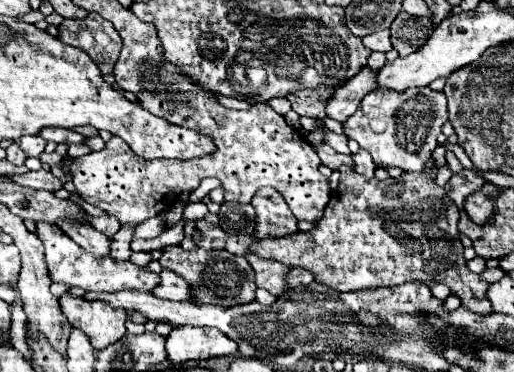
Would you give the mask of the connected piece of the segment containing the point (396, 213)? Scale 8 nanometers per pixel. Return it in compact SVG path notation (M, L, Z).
M325 143L317 145L315 151L323 165L333 171L339 169L341 179L323 217L311 231L257 239L255 235L225 233L219 225L199 219L195 221L195 231L201 233L201 239L193 239L193 243L201 249L225 249L233 255L253 253L261 259L273 259L287 267L307 269L315 275L315 281L335 291L395 287L403 283L421 283L431 287L435 283L443 283L469 311L479 315L493 313L487 299L489 283L471 273L463 257L465 247L459 241L457 229L461 211L449 199L447 191L431 177L431 169L435 167L433 157L425 163L421 173L401 173L397 179L367 179L351 169L351 155L341 155Z

